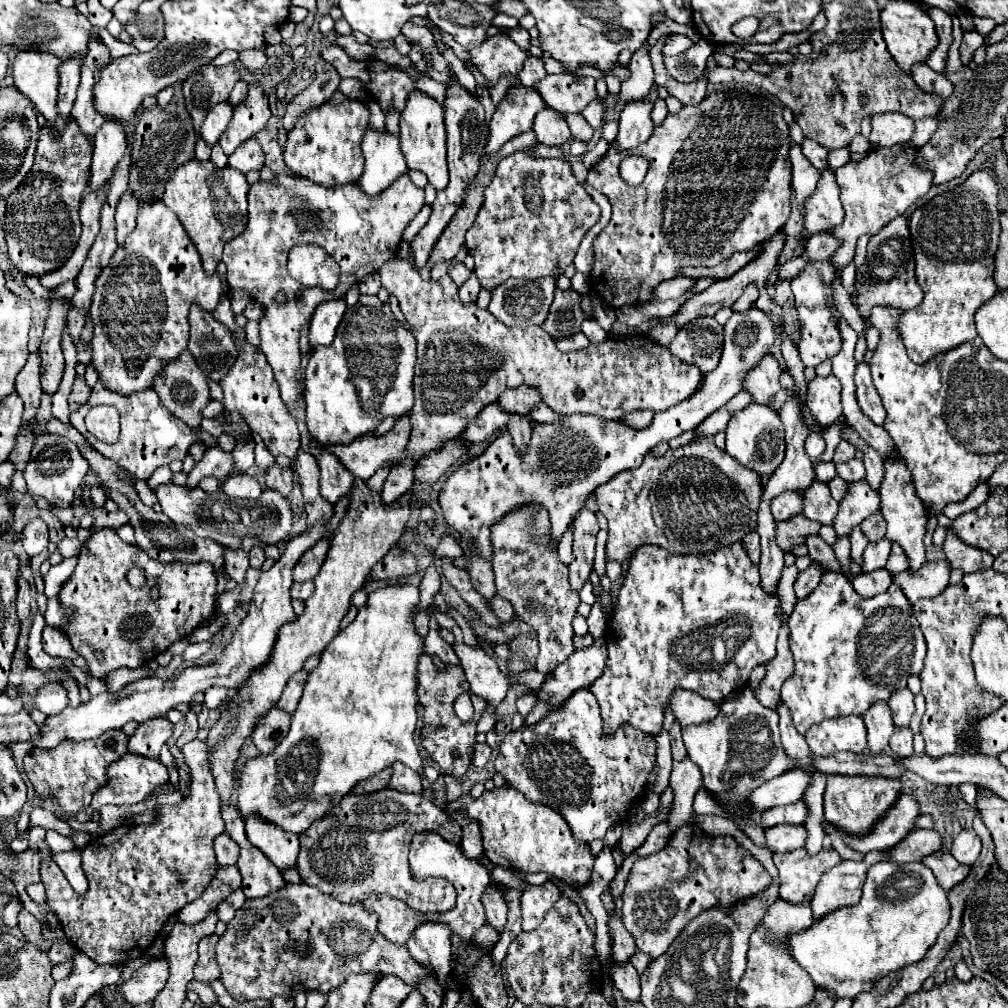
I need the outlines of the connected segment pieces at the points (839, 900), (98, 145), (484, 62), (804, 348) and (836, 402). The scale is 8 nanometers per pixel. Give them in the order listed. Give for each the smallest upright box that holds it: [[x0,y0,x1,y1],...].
[[810,851,889,920],[90,118,128,188],[470,34,528,86],[792,260,840,366],[806,374,842,426]]

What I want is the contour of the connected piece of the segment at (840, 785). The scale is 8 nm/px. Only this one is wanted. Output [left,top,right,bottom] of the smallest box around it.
[824,776,900,834]

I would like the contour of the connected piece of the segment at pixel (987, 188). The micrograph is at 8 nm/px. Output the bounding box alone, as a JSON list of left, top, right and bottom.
[898,156,1000,364]

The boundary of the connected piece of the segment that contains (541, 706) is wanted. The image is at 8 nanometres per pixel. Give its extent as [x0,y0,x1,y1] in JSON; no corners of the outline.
[524,701,548,726]

